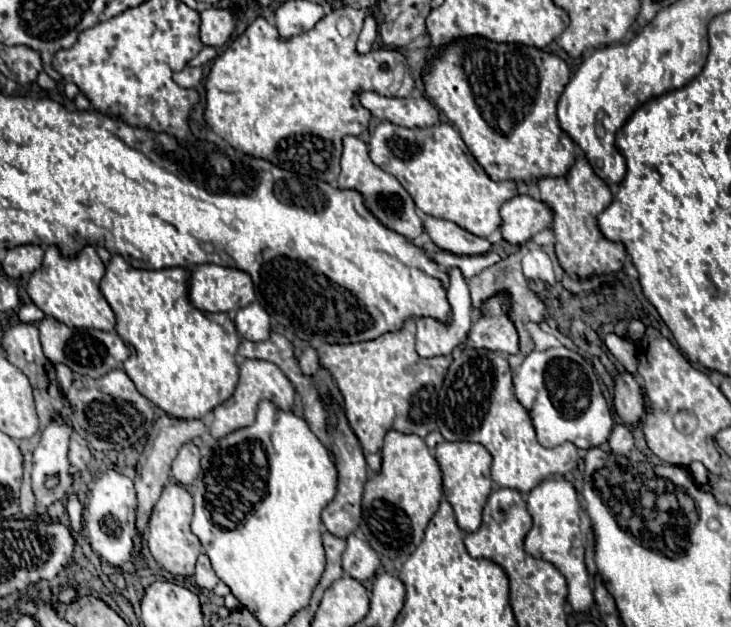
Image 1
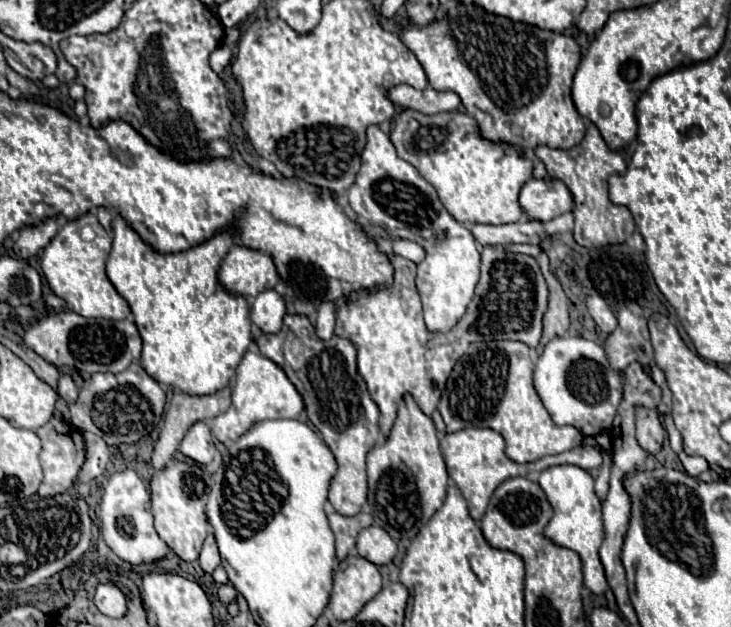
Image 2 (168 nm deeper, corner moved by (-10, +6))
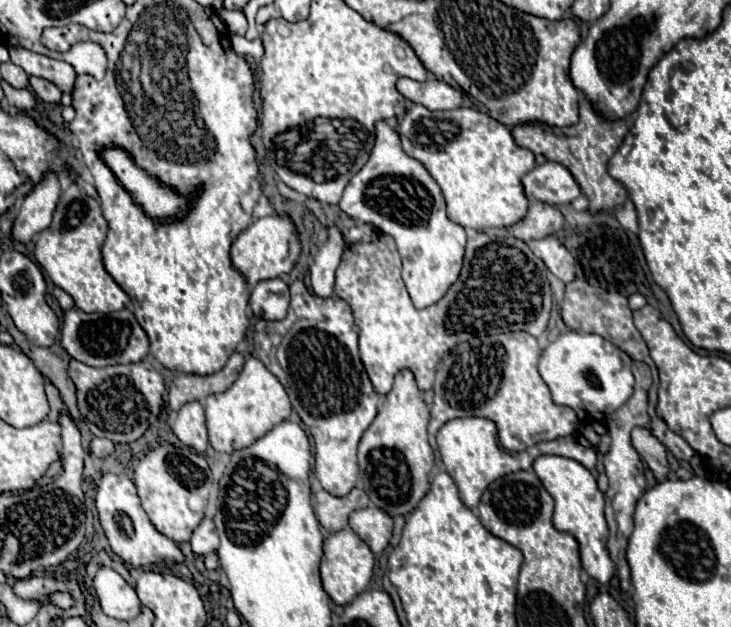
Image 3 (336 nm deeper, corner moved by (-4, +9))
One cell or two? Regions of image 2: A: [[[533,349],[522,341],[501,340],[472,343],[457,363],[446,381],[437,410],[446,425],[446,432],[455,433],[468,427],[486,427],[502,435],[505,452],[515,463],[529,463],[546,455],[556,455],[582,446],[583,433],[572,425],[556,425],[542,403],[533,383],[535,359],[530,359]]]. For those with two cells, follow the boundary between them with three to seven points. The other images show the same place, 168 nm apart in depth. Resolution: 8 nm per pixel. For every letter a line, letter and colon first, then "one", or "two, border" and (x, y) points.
A: one

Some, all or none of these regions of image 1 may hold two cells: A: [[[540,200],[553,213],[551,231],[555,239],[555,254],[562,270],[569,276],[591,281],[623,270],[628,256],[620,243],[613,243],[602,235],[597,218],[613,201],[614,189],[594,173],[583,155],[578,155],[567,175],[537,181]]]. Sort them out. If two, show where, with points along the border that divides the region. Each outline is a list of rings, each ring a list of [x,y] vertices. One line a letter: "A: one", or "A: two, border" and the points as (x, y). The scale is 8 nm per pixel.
A: one

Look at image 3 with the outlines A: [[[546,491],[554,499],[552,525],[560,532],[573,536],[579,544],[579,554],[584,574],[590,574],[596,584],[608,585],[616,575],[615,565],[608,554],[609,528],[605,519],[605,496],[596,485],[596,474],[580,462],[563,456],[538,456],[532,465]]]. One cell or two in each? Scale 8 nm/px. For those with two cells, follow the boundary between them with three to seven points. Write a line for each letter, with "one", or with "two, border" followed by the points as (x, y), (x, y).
A: one

